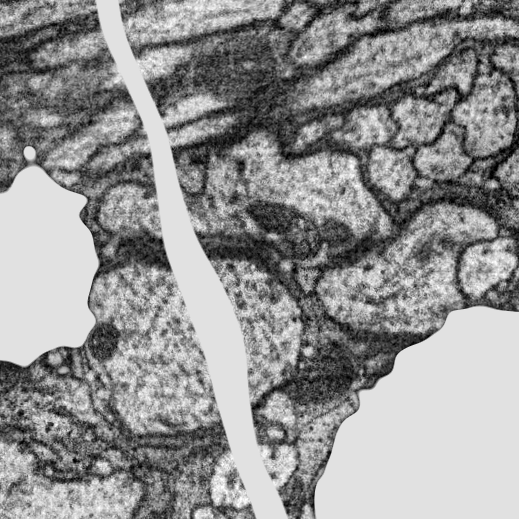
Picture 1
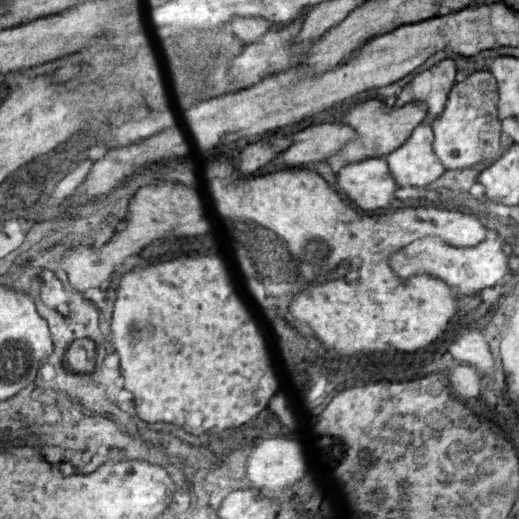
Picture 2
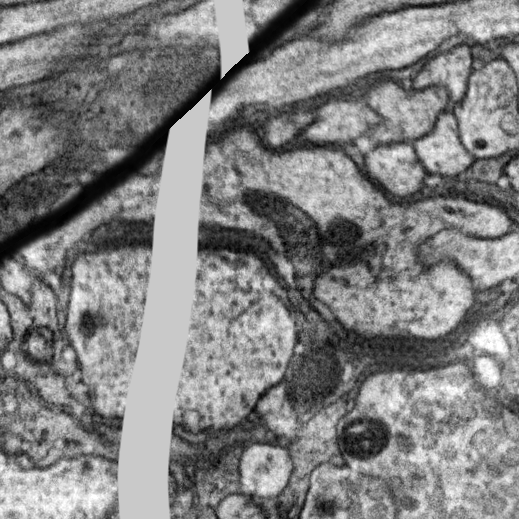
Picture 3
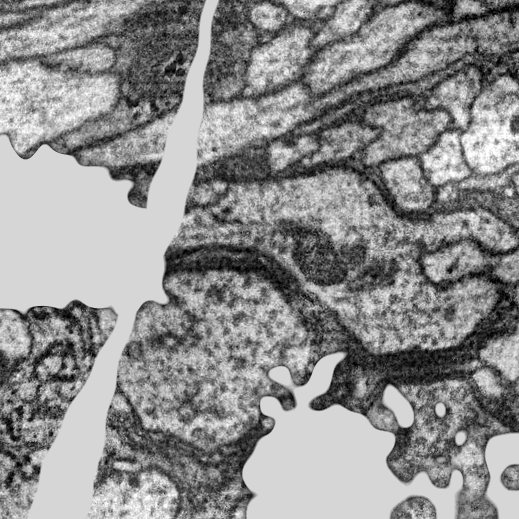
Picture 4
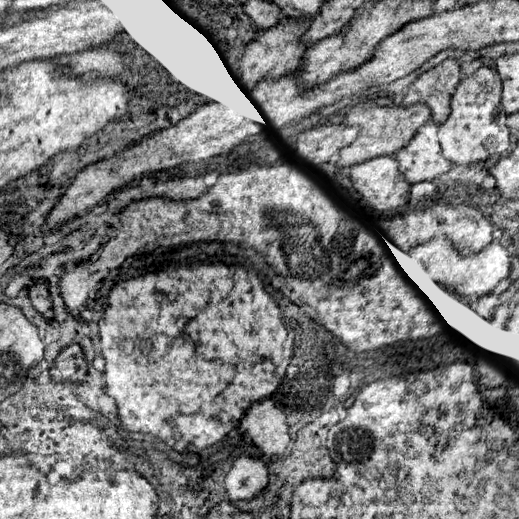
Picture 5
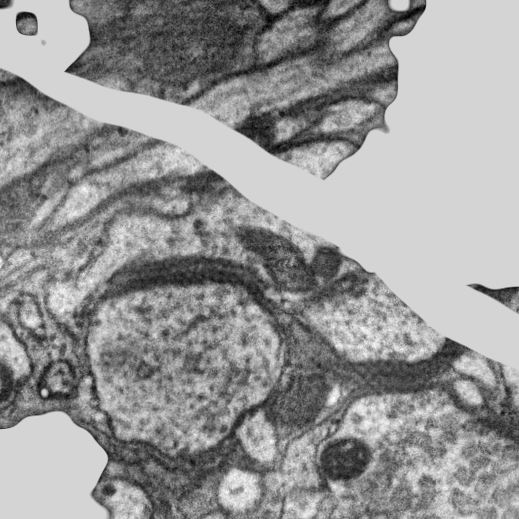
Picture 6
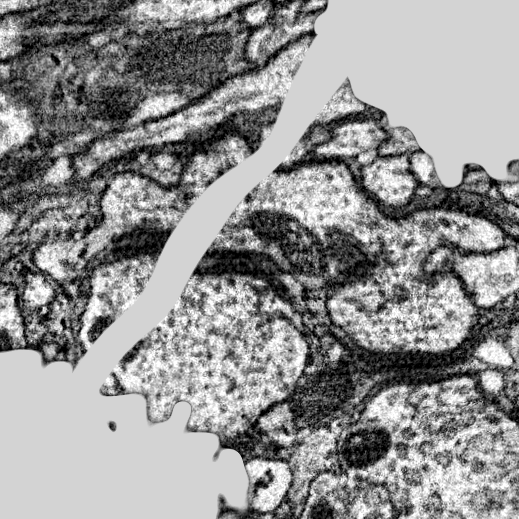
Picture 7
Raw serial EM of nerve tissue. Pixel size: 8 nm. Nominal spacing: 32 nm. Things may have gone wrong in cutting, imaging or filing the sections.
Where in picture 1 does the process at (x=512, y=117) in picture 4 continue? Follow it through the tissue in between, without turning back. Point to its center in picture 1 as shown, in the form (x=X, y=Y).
(x=489, y=115)

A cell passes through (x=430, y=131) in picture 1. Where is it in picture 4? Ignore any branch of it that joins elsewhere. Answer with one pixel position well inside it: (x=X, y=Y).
(x=406, y=132)

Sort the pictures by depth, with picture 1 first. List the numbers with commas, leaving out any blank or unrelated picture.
1, 7, 3, 2, 6, 5, 4

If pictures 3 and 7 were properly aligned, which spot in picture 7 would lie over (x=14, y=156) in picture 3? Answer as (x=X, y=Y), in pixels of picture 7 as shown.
(x=1, y=131)

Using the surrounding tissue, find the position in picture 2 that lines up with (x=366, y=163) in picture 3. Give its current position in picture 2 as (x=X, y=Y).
(x=336, y=180)

